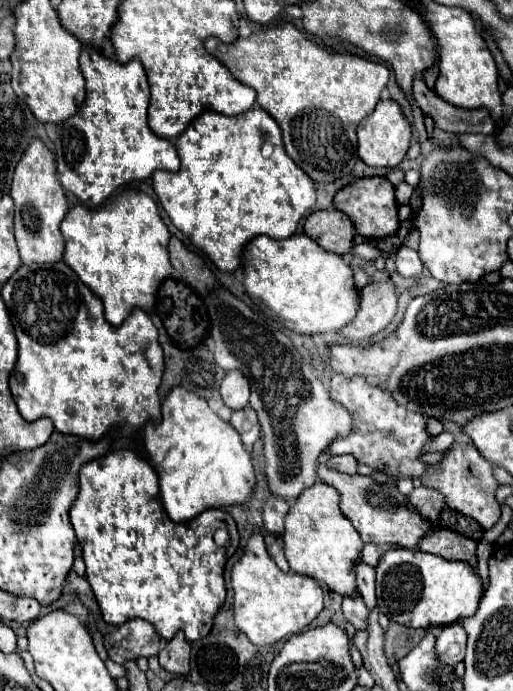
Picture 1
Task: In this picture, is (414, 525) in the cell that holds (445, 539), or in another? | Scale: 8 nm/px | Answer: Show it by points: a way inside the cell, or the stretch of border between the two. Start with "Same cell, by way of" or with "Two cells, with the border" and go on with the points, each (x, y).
Two cells, with the border (417, 549), (420, 539), (434, 525)

